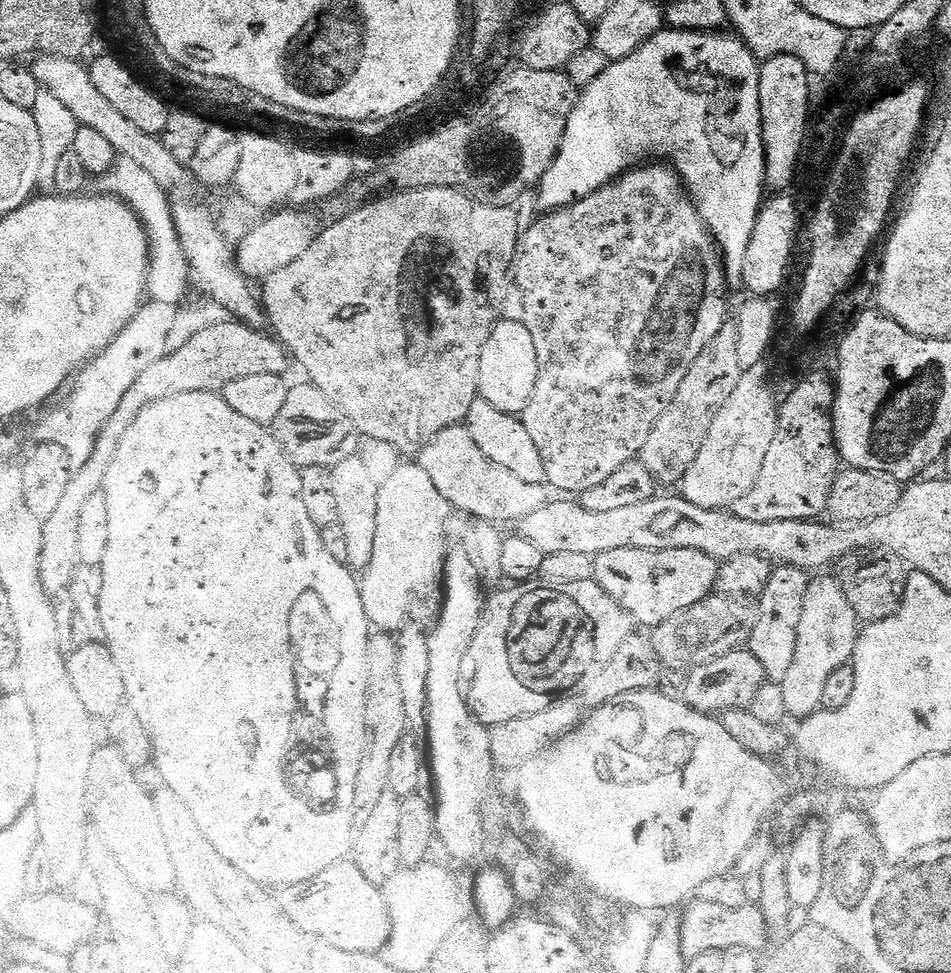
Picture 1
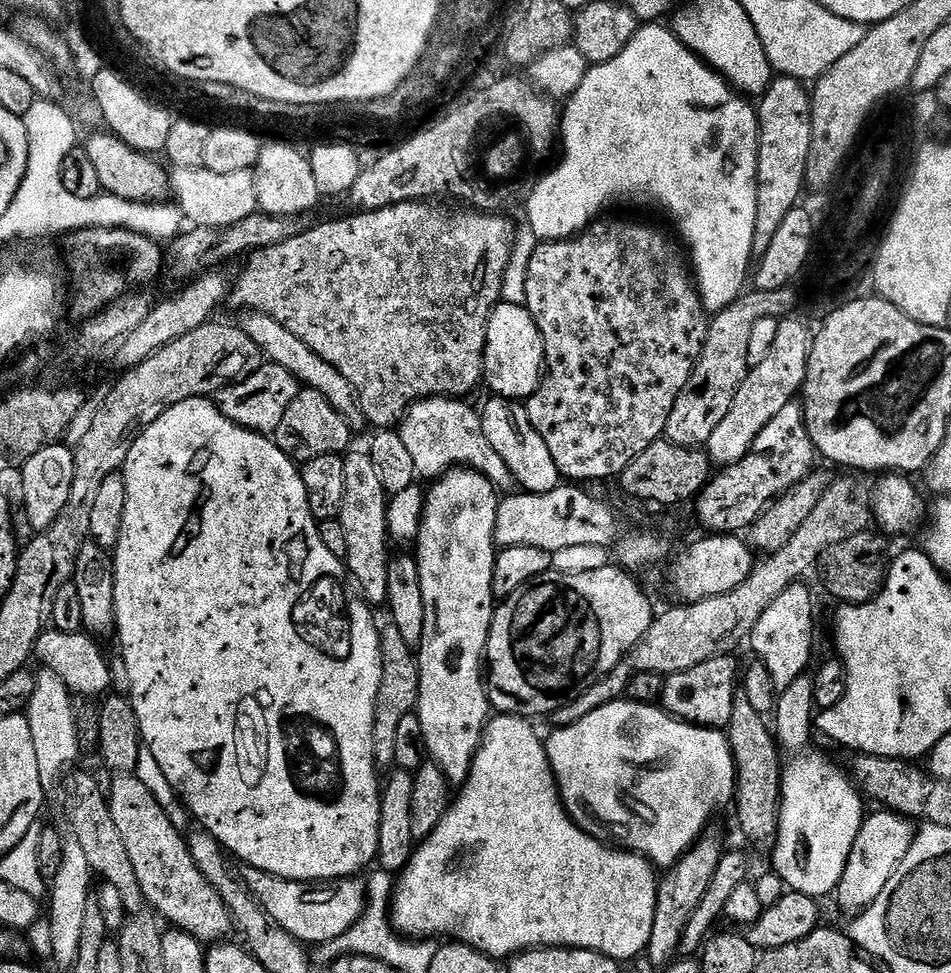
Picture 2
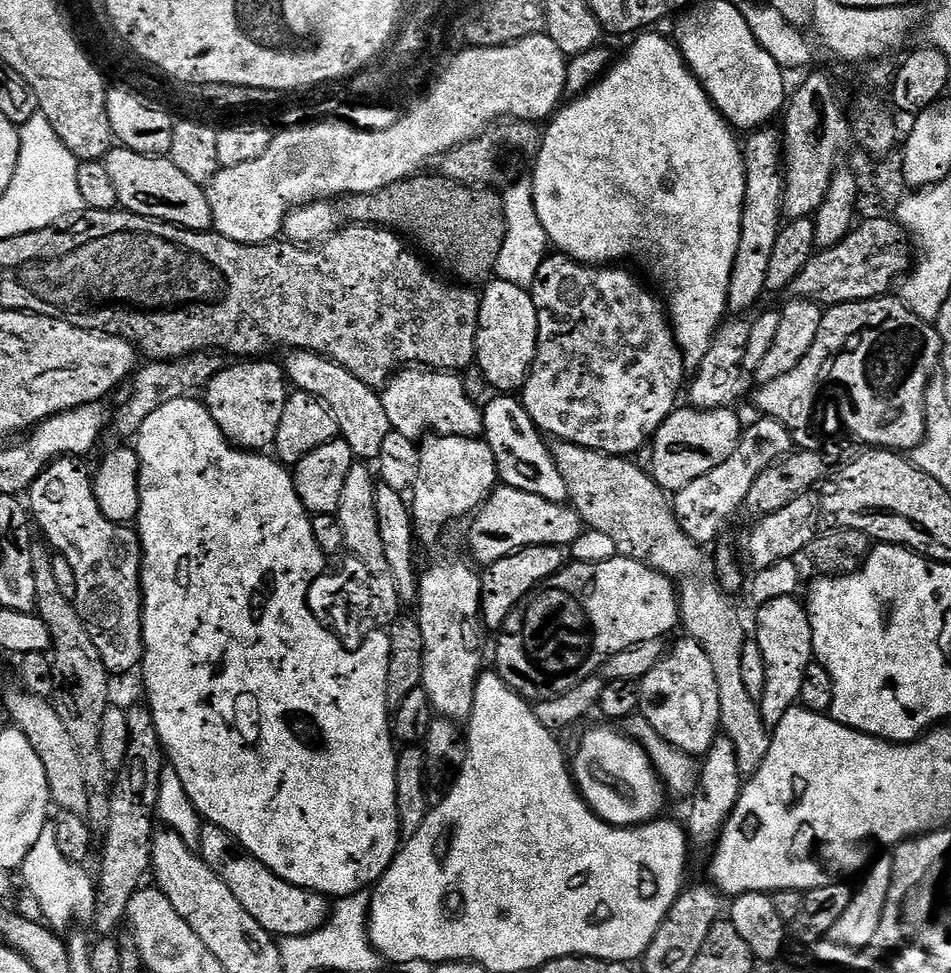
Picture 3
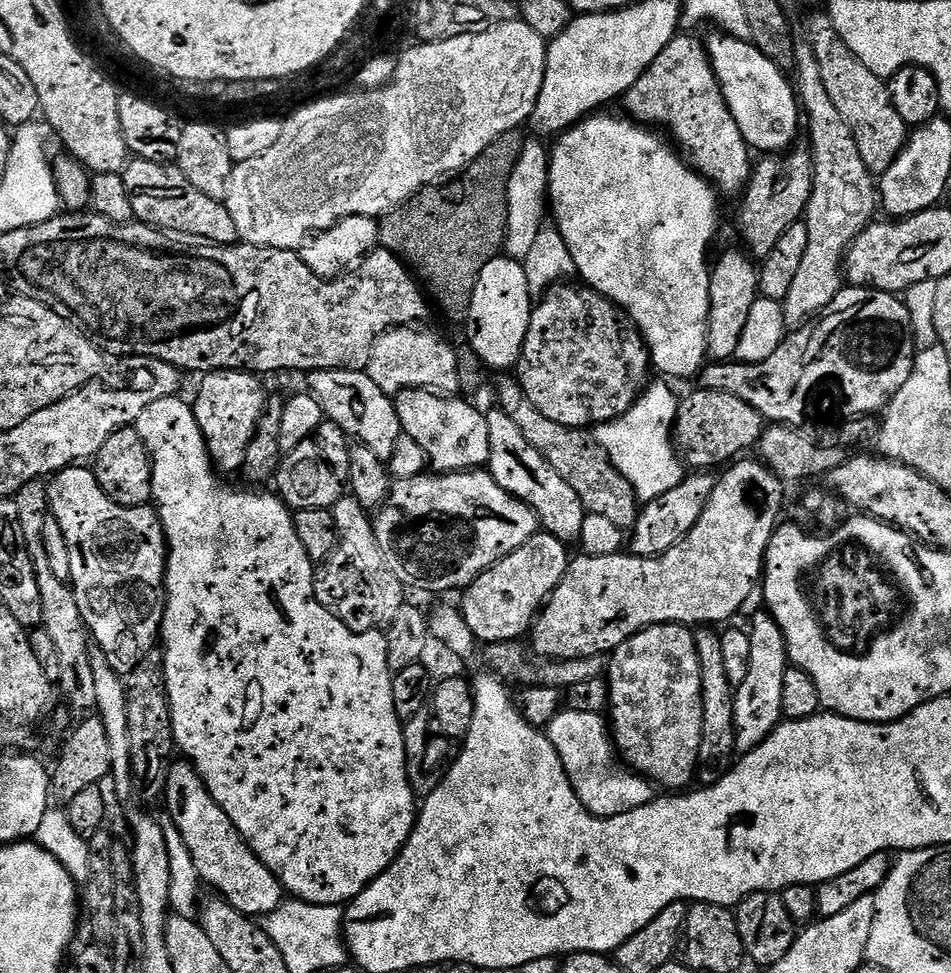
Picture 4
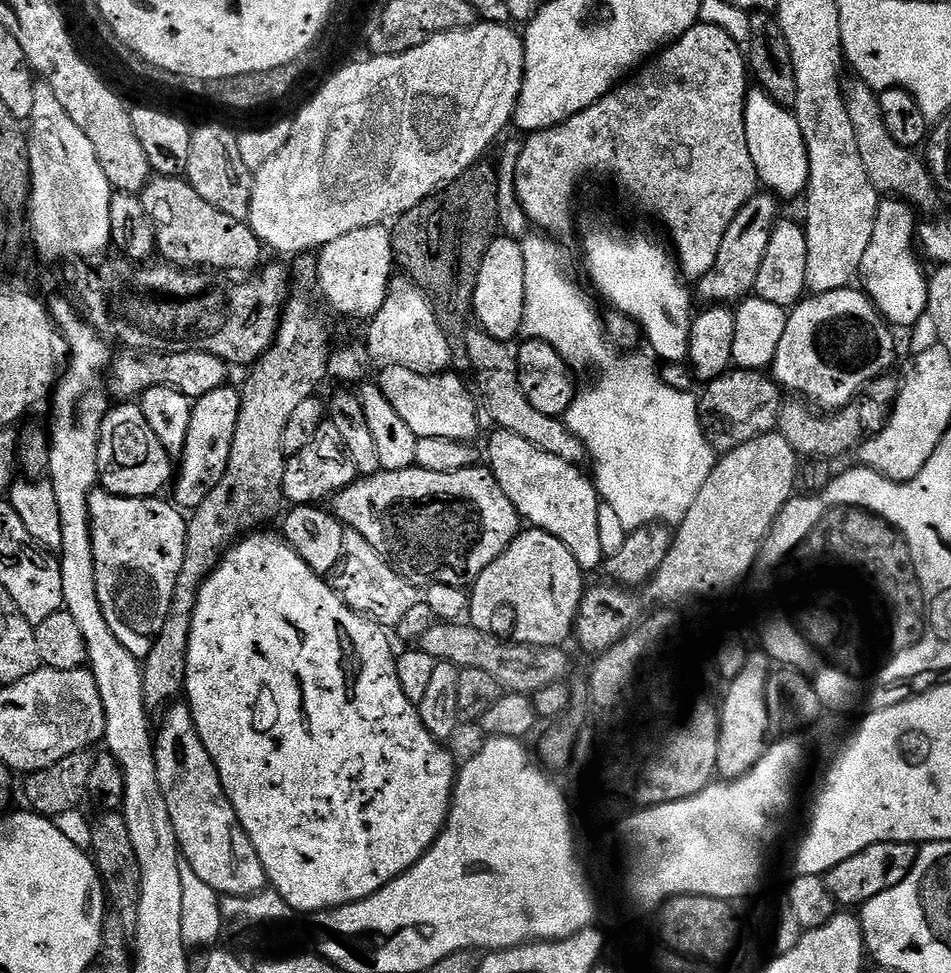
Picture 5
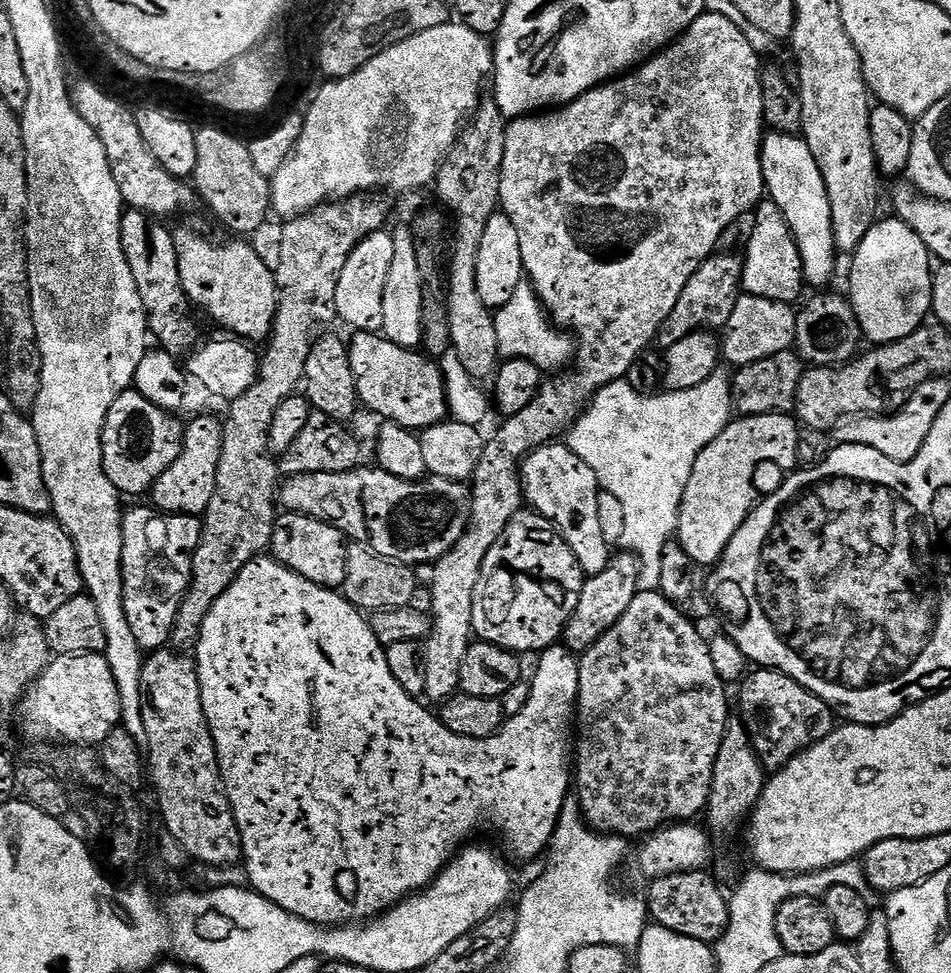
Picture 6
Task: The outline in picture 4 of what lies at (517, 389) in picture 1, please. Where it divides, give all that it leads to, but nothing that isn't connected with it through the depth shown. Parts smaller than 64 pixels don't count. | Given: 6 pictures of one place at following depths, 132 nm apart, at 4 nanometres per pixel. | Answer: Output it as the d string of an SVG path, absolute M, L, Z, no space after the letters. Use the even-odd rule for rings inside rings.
M501 254L486 262L482 274L478 274L478 286L474 286L474 302L470 302L467 347L478 354L485 369L512 370L520 363L522 346L526 342L526 330L530 330L530 318L534 307L534 294L530 282L526 282L526 270L519 259Z

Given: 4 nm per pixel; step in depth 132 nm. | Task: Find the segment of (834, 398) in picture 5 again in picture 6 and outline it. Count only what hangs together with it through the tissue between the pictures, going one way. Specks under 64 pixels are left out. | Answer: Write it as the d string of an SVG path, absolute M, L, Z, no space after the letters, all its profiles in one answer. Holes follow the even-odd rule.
M816 294L804 309L801 307L797 311L795 351L805 365L818 368L830 368L855 360L862 348L862 333L851 301L843 295L820 295L824 294Z

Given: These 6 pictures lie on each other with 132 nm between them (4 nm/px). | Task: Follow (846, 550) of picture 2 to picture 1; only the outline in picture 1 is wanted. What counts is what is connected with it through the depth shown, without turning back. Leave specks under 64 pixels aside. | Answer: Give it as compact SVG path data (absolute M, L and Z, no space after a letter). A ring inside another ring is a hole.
M885 548L854 550L834 565L838 586L842 586L842 594L846 594L846 602L850 602L861 625L882 622L882 618L895 614L906 594L909 571L908 565L898 558L898 554L890 554Z

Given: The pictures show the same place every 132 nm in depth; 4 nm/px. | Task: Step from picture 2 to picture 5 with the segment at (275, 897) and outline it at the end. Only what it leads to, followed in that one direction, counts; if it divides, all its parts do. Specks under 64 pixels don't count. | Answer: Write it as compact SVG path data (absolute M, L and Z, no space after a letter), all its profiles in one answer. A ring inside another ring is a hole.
M176 702L164 714L164 721L161 722L160 729L157 727L154 732L156 777L162 798L166 798L166 810L170 810L170 822L174 826L181 857L190 862L194 873L198 874L198 877L202 878L202 881L212 887L221 897L253 896L255 892L265 891L268 884L266 870L262 866L254 846L242 830L232 809L232 804L226 798L224 787L218 778L218 770L210 758L206 746L202 746L202 738L194 726L192 711L188 708L187 703Z

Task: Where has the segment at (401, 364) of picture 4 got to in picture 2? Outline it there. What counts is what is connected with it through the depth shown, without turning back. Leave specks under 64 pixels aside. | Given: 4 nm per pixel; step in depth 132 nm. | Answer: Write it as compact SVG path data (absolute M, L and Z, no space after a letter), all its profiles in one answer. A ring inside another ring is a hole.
M428 396L417 400L400 421L398 431L406 451L414 458L417 477L424 479L425 476L425 481L431 482L451 468L463 466L481 472L497 490L513 487L514 481L506 462L502 462L498 450L494 450L490 438L486 438L481 413L464 403L468 402L451 396Z

